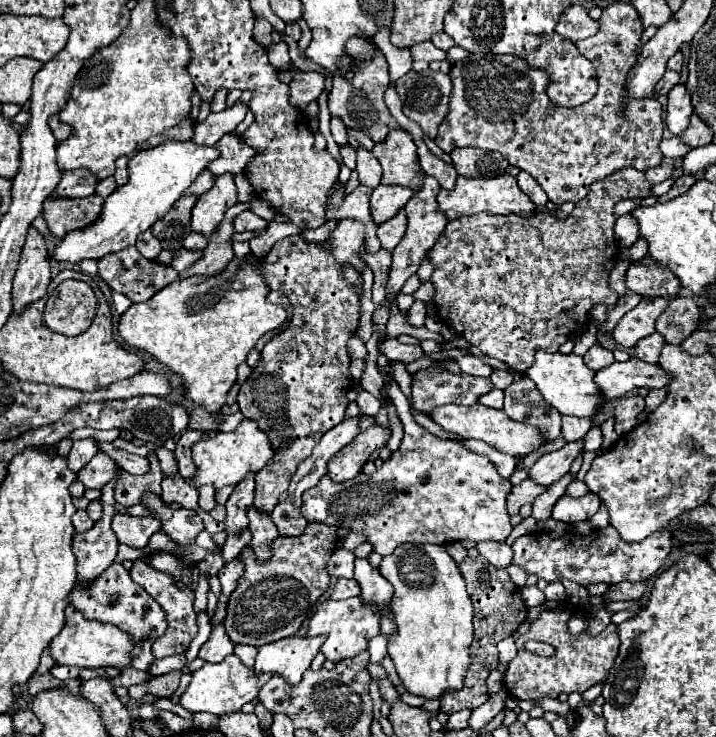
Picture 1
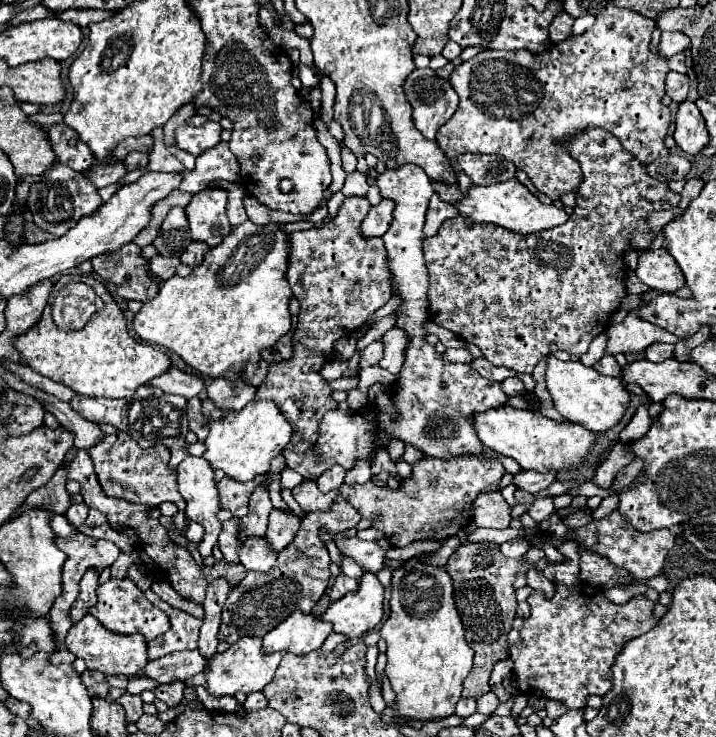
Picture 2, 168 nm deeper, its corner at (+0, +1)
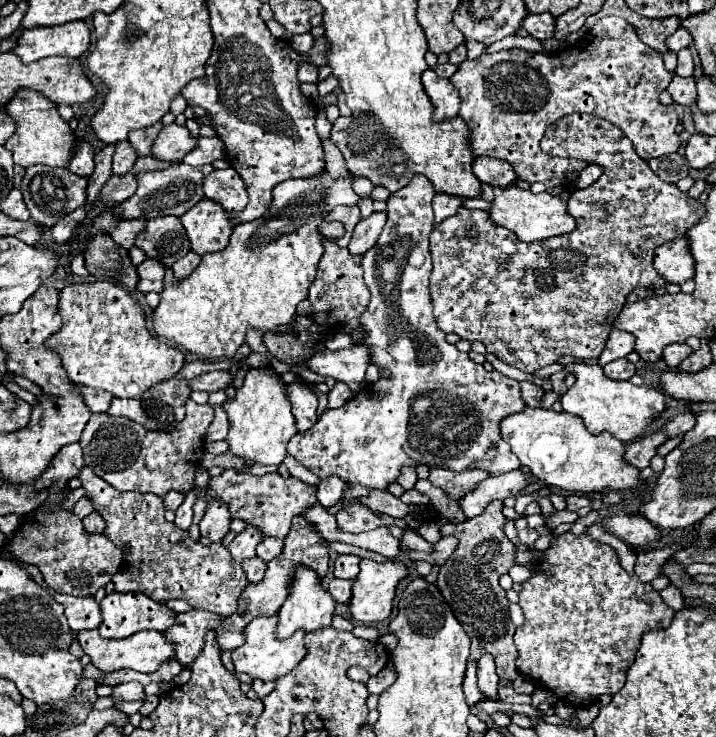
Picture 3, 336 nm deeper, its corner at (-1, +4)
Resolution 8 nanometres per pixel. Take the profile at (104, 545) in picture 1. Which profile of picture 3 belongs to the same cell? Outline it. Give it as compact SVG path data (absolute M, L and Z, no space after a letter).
M52 592L52 596L54 596L54 600L58 600L64 606L68 624L74 634L78 634L80 630L86 630L86 628L90 630L90 628L100 626L100 606L94 600L94 596L74 598L74 596L58 594L58 592Z

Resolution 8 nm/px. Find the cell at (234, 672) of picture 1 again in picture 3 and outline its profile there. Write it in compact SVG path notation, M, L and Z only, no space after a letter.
M256 618L246 626L246 644L242 644L240 648L236 648L232 652L232 664L236 672L244 672L248 674L252 680L260 678L264 682L276 680L280 676L284 676L286 672L290 672L306 654L304 648L304 632L296 632L294 636L286 638L286 640L278 640L274 636L274 628L276 628L278 618Z

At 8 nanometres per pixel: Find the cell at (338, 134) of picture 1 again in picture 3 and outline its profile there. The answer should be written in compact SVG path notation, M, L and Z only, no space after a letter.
M352 176L352 184L354 184L354 192L358 196L370 196L372 182L366 176Z

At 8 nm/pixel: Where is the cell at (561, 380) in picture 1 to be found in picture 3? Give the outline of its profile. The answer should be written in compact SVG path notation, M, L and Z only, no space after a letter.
M572 362L566 364L566 372L574 374L576 382L560 396L560 404L564 412L576 414L584 420L586 428L592 434L610 432L614 438L626 442L636 438L646 426L664 410L666 396L650 386L634 386L632 382L610 380L598 364L580 364Z

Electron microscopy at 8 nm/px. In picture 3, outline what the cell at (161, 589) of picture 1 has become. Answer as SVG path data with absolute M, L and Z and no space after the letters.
M202 610L178 612L174 626L168 628L164 636L174 644L176 658L184 666L190 666L204 646L206 630L216 628L218 624L220 624L220 616L212 612L202 612Z

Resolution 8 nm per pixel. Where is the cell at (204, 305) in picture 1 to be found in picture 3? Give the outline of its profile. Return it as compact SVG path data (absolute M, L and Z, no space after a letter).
M328 172L316 178L304 180L286 180L274 188L274 200L266 216L236 224L230 236L230 244L222 252L210 252L202 256L198 268L186 276L186 280L178 280L166 284L160 292L160 304L152 312L154 332L162 338L168 338L176 346L186 348L190 354L200 360L222 360L232 358L238 348L246 342L248 330L278 332L280 326L288 326L296 312L296 306L308 296L308 286L316 276L316 264L322 256L322 242L318 224L324 222L326 216L338 204L356 204L358 196L352 190L350 178L332 180Z

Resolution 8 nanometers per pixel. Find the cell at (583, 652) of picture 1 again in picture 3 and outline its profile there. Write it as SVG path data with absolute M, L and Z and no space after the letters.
M572 532L562 534L554 546L546 550L546 558L536 564L532 578L524 584L518 604L526 620L514 632L514 644L520 654L516 668L522 676L542 684L562 702L576 708L594 704L602 694L616 694L626 682L626 672L634 662L642 634L666 628L674 616L674 610L662 602L660 594L650 584L622 570L610 546L588 538L588 534L576 536Z

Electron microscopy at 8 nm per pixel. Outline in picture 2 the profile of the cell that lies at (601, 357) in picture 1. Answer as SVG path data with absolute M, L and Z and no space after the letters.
M605 355L605 357L603 357L599 363L595 363L593 367L595 367L595 371L599 371L601 375L611 375L611 377L621 377L621 375L623 375L623 369L617 365L615 357L611 357L611 355Z

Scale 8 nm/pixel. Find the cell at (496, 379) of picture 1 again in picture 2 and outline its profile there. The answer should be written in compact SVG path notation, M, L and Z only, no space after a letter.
M513 377L513 379L505 379L501 385L505 387L505 393L507 393L509 397L515 397L515 395L525 395L525 385L523 385L517 377Z

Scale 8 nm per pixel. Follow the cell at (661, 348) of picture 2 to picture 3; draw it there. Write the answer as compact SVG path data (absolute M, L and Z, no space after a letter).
M668 344L668 346L662 350L662 360L664 360L670 368L676 368L690 352L692 352L692 348L688 348L686 344Z

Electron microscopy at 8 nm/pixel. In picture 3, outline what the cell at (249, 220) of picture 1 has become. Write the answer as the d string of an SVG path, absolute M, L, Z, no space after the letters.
M214 170L204 178L204 194L220 202L228 214L238 214L248 204L248 192L242 178L232 170Z

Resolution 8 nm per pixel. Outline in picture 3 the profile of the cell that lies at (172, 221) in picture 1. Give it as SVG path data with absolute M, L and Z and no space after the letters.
M158 216L148 220L146 232L136 238L136 246L142 248L148 258L162 260L168 268L190 252L190 242L178 216Z

